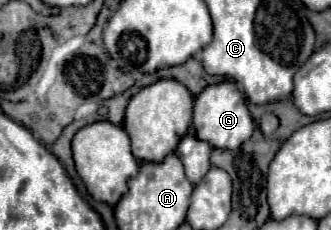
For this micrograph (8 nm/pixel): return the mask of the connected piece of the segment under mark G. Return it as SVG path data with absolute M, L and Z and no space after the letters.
M223 81L217 85L205 87L197 97L195 97L195 107L193 107L193 127L199 139L207 141L213 147L219 149L237 149L243 141L247 141L253 133L253 119L247 109L243 93L237 89L233 81Z

